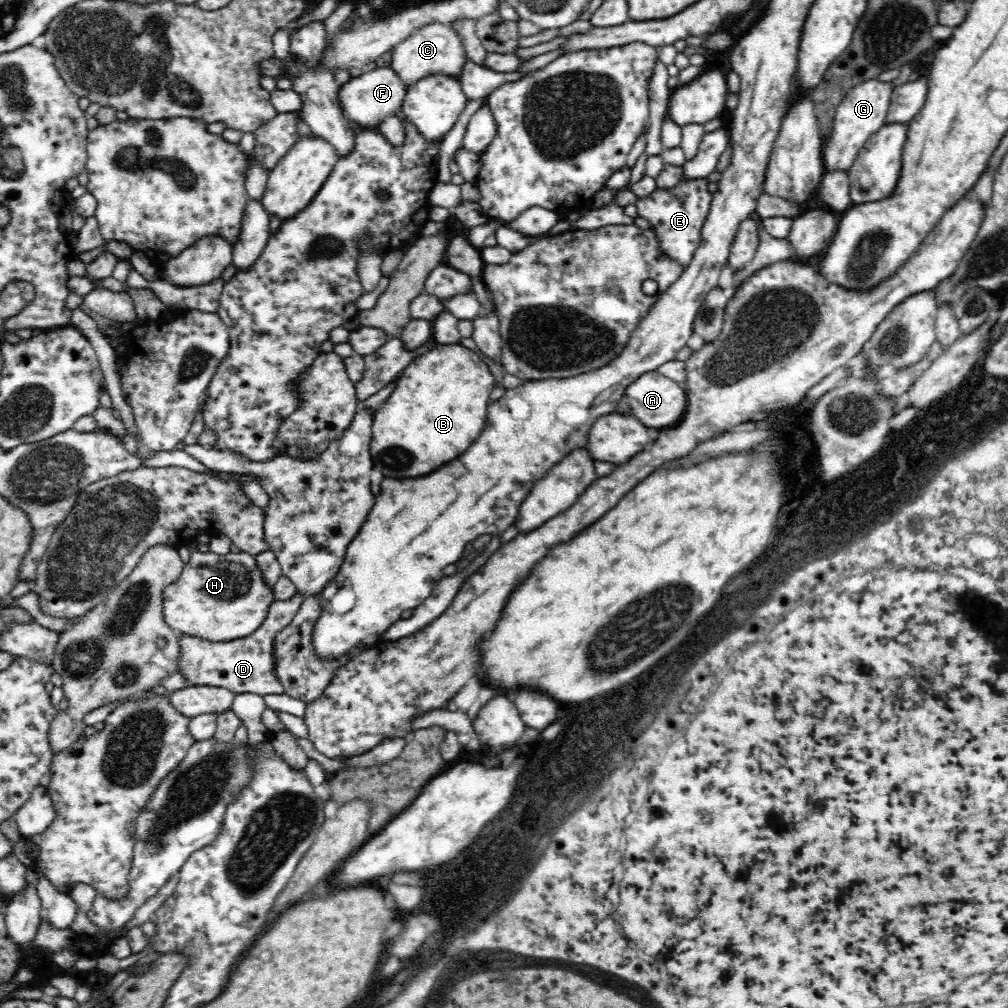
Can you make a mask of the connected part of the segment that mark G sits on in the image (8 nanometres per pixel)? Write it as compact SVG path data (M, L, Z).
M870 79L857 85L854 85L845 97L842 103L836 108L834 116L834 126L830 136L824 138L822 146L822 159L824 159L826 173L848 170L854 164L858 152L875 133L886 124L888 110L890 109L890 96L894 92L892 81L880 81L880 79Z

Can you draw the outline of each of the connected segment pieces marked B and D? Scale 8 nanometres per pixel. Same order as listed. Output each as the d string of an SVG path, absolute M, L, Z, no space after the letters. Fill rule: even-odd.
M438 343L434 348L426 351L423 355L415 358L398 376L398 382L395 389L389 394L389 397L382 402L382 406L377 408L373 414L373 425L371 428L371 442L370 442L370 455L372 455L372 462L376 468L380 468L382 474L388 478L403 479L406 477L416 477L428 474L436 470L438 467L458 458L463 452L466 452L468 446L478 438L480 432L486 424L486 408L492 401L490 399L490 391L494 387L495 381L490 369L486 362L476 352L473 352L464 345L456 344L440 344Z
M296 594L290 600L274 602L270 606L265 622L252 634L236 638L229 642L209 642L207 639L180 633L178 644L181 649L178 672L189 682L198 685L221 686L235 694L284 694L283 684L275 673L274 644L277 632L283 630L296 616L300 604L304 602L302 594Z

